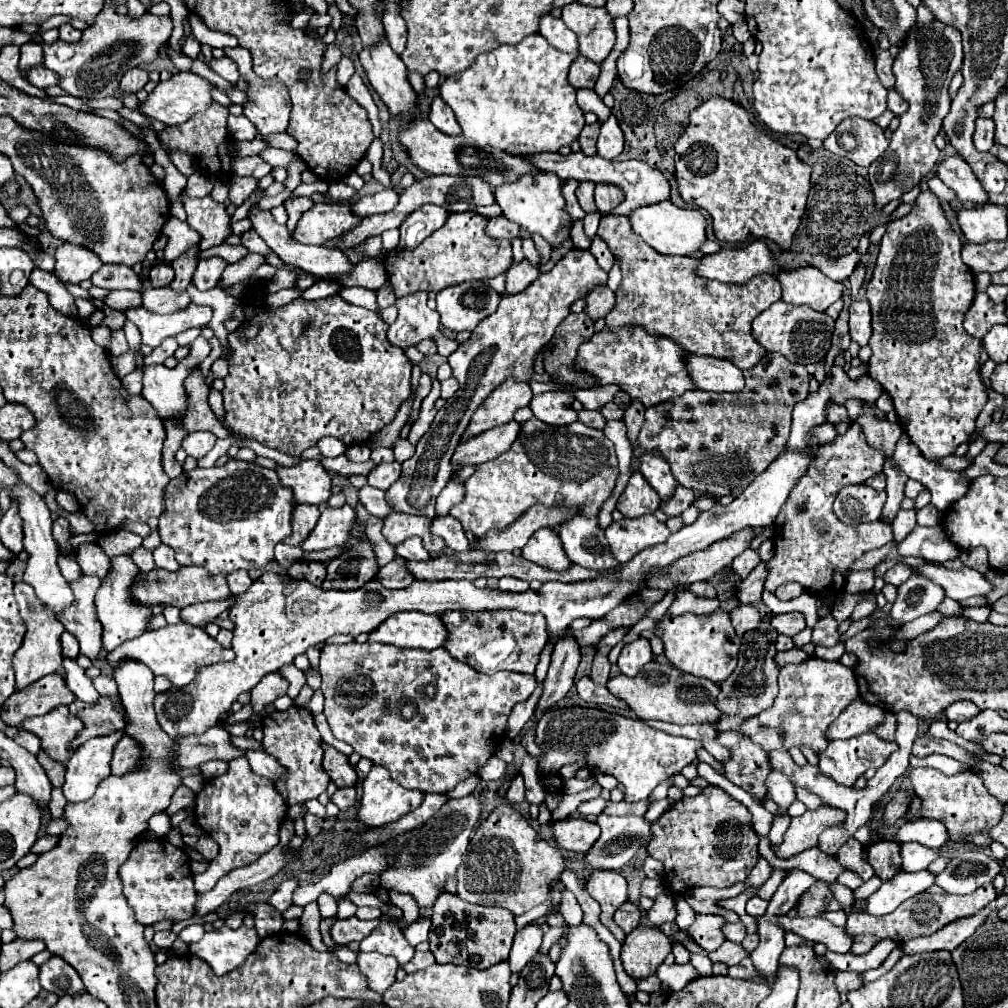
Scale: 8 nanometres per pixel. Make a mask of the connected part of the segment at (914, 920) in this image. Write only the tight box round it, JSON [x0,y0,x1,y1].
[847,883,997,955]

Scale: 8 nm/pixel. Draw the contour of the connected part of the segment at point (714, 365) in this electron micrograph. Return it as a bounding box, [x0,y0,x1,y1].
[685,353,745,391]

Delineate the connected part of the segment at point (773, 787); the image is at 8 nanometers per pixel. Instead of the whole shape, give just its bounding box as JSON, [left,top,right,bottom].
[765,771,795,813]

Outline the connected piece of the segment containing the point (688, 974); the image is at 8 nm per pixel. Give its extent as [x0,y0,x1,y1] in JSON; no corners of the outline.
[655,963,699,993]

